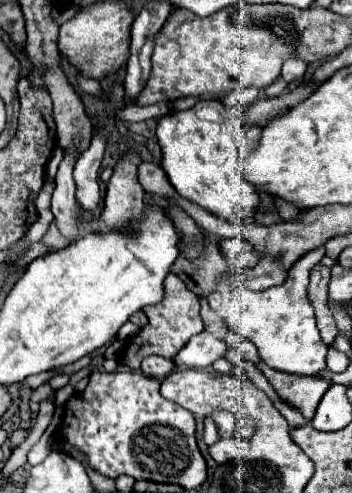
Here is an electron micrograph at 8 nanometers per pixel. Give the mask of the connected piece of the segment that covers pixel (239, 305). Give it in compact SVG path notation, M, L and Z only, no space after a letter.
M324 247L312 249L310 253L306 253L304 257L300 257L292 269L288 271L288 277L282 285L278 287L270 287L266 291L248 291L244 287L236 287L230 293L230 301L226 299L220 309L216 311L238 335L250 339L256 349L258 349L258 357L264 365L274 367L276 371L286 371L286 373L294 373L294 375L316 375L318 371L326 369L326 345L320 337L320 331L316 327L316 319L314 319L314 309L306 297L306 287L308 287L308 275L310 269L324 257Z

